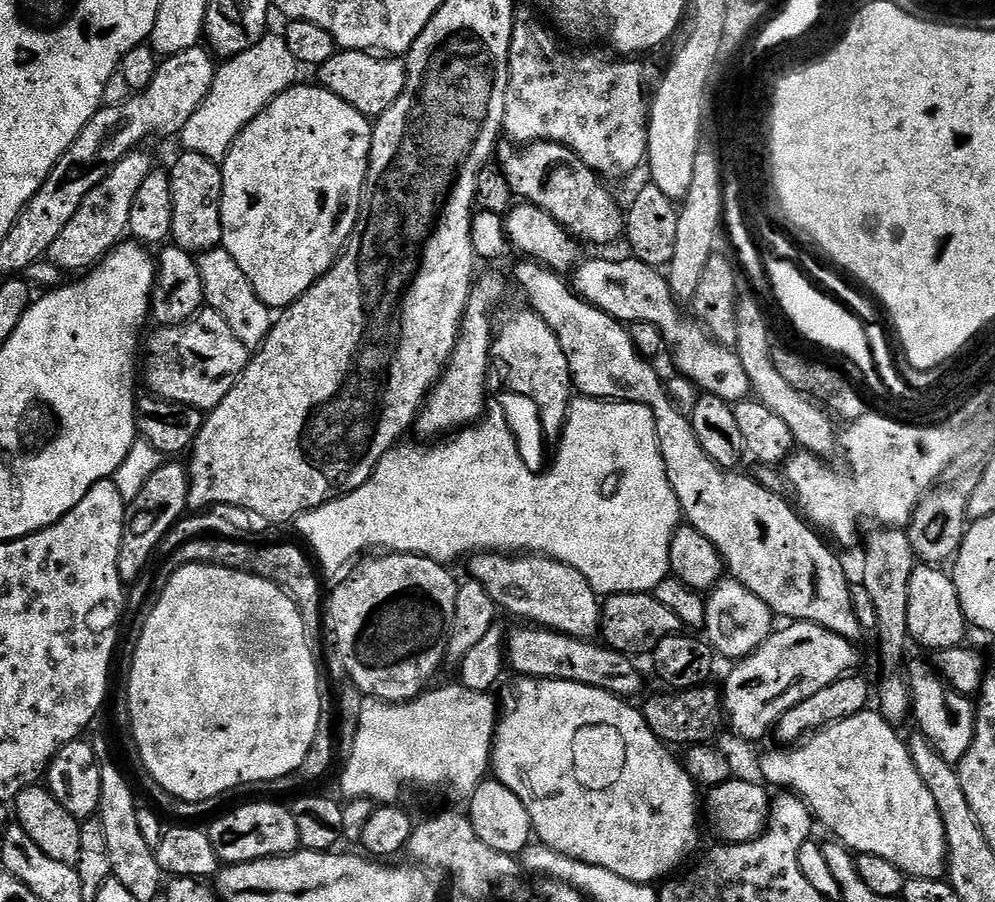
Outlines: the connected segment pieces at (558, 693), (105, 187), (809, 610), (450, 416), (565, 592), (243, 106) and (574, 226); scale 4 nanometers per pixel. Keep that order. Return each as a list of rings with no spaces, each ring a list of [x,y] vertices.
[[[520,676],[512,678],[504,688],[504,693],[498,696],[498,719],[496,721],[496,737],[492,743],[491,771],[495,779],[502,782],[514,794],[518,794],[522,806],[526,806],[526,814],[530,814],[530,822],[535,839],[550,850],[572,860],[586,862],[590,866],[598,866],[618,874],[618,878],[626,878],[635,884],[655,885],[655,880],[663,881],[677,871],[676,867],[691,854],[700,840],[700,828],[696,825],[698,816],[698,800],[696,792],[698,785],[692,781],[690,774],[679,759],[671,756],[669,745],[662,743],[646,726],[646,718],[639,707],[614,693],[595,689],[594,686],[579,685],[578,682],[556,680],[537,680],[534,677]]]
[[[145,150],[131,152],[118,166],[82,198],[82,206],[74,210],[74,218],[66,222],[66,227],[58,238],[54,238],[50,246],[46,260],[52,263],[61,273],[76,272],[72,274],[84,274],[96,267],[117,244],[125,239],[130,222],[130,206],[134,206],[134,194],[146,182],[146,174],[154,171],[152,156]]]
[[[527,258],[519,262],[521,264],[516,268],[516,284],[528,299],[527,307],[540,315],[546,326],[554,330],[554,334],[558,334],[558,342],[562,342],[562,351],[566,353],[566,362],[570,362],[575,391],[581,397],[594,400],[641,404],[654,414],[658,450],[666,466],[666,478],[670,478],[670,486],[680,503],[683,519],[691,528],[702,533],[718,550],[718,554],[724,559],[727,575],[758,594],[758,598],[762,598],[762,602],[766,602],[768,609],[777,617],[785,616],[783,619],[788,622],[805,620],[847,640],[859,641],[862,629],[851,600],[853,585],[848,582],[848,576],[844,573],[839,558],[820,541],[821,533],[813,528],[789,501],[788,505],[779,496],[779,491],[762,486],[759,480],[751,475],[739,476],[739,471],[720,468],[709,458],[706,450],[702,450],[701,444],[698,443],[691,419],[683,416],[672,401],[665,377],[660,377],[652,369],[651,359],[640,355],[631,340],[629,329],[621,321],[577,296],[561,273]]]
[[[481,275],[475,281],[468,305],[464,311],[464,323],[460,325],[460,340],[454,354],[448,359],[444,374],[428,393],[428,399],[414,425],[415,431],[424,436],[440,438],[455,433],[479,421],[486,411],[484,391],[490,384],[490,361],[492,358],[492,307],[504,296],[504,280],[500,276]]]
[[[477,552],[469,560],[472,560],[468,564],[471,579],[482,582],[482,586],[490,590],[490,598],[494,598],[497,609],[504,611],[505,608],[510,615],[521,616],[524,619],[521,621],[576,640],[595,641],[601,635],[601,597],[578,570],[535,554]]]
[[[280,34],[263,36],[258,46],[250,46],[250,50],[242,54],[227,57],[217,67],[210,94],[206,94],[202,106],[194,110],[194,118],[190,118],[180,132],[179,143],[184,143],[183,147],[194,154],[223,161],[238,134],[242,134],[242,130],[246,130],[246,126],[250,126],[250,122],[254,122],[254,118],[258,118],[278,94],[297,83],[296,71],[298,65],[294,54],[290,54],[290,46],[286,46]]]
[[[540,140],[536,144],[517,146],[504,142],[496,149],[495,159],[506,182],[521,201],[541,208],[550,218],[572,233],[577,241],[588,244],[612,244],[624,236],[622,208],[616,205],[601,177],[574,150],[564,144]]]

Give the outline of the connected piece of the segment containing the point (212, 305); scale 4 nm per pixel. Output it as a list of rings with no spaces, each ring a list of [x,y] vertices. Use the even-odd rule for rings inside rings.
[[[221,246],[199,253],[198,263],[207,307],[226,318],[230,330],[234,330],[234,338],[238,338],[242,346],[250,350],[262,347],[272,329],[274,312],[260,301],[258,294],[254,294],[254,286],[250,286],[246,274],[238,270],[238,262],[234,262],[234,258],[230,258],[230,254]]]

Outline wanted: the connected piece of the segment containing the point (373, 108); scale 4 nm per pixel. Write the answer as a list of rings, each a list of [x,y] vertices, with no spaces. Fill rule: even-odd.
[[[338,50],[330,62],[320,65],[318,75],[319,87],[330,90],[330,94],[338,94],[342,102],[350,102],[350,106],[363,116],[379,118],[383,112],[390,110],[390,106],[394,106],[394,102],[398,102],[398,94],[402,94],[406,86],[408,65],[403,59],[375,52]]]

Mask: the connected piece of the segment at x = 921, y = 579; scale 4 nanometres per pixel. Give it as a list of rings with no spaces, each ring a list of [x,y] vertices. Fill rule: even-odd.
[[[921,563],[910,578],[909,637],[924,648],[939,650],[964,644],[967,632],[970,632],[970,625],[964,617],[962,602],[958,602],[958,590],[951,575],[943,567]]]

